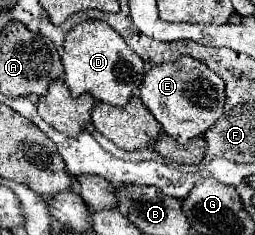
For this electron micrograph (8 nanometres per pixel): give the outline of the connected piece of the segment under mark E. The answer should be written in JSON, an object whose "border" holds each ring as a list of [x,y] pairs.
{"border":[[[181,56],[173,64],[155,64],[151,66],[141,80],[139,96],[163,130],[173,136],[179,144],[189,142],[191,138],[201,136],[209,126],[213,126],[223,114],[225,104],[225,86],[223,80],[211,72],[203,62]]]}

